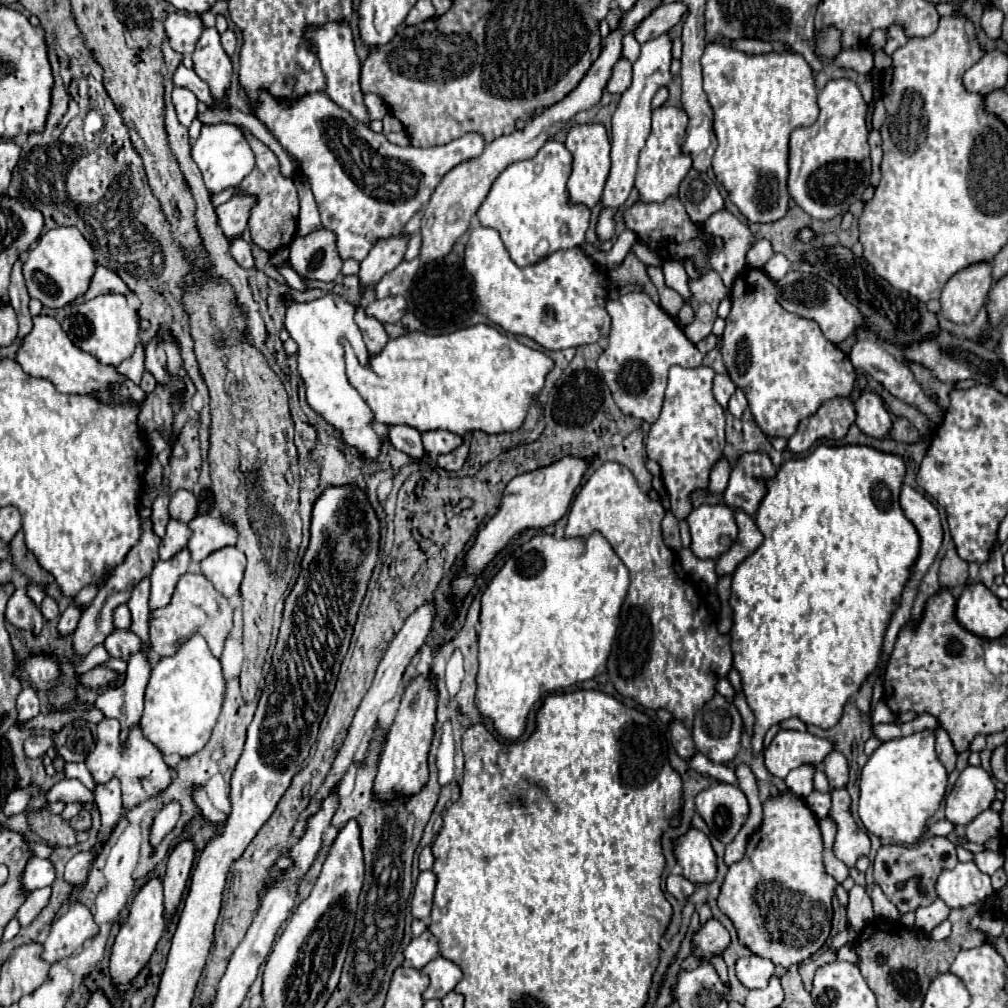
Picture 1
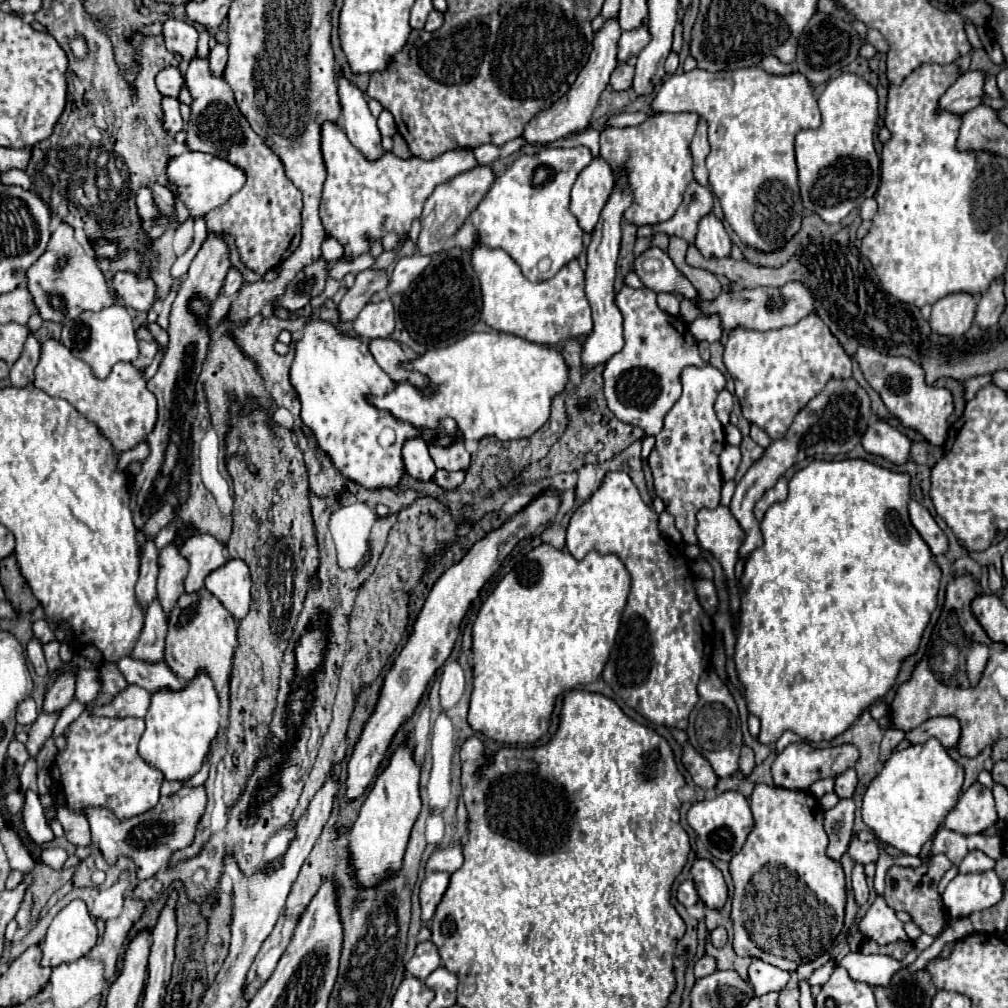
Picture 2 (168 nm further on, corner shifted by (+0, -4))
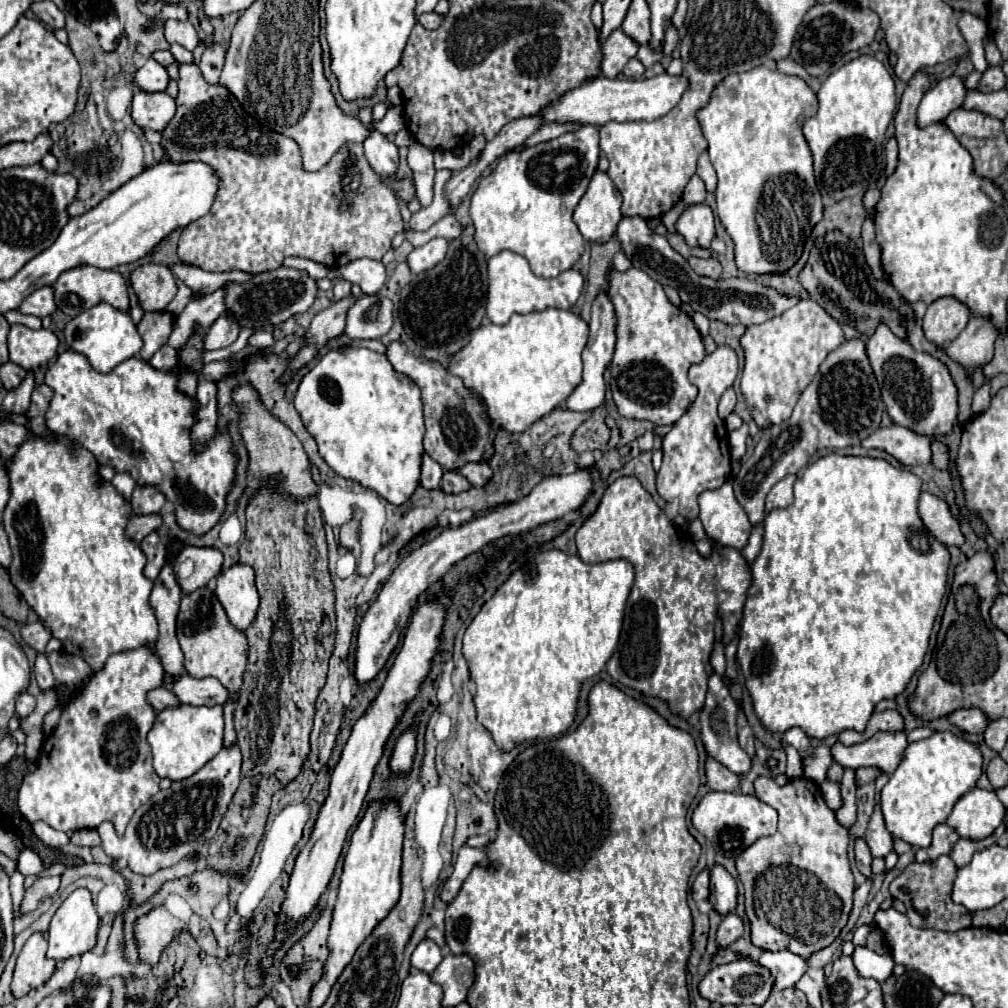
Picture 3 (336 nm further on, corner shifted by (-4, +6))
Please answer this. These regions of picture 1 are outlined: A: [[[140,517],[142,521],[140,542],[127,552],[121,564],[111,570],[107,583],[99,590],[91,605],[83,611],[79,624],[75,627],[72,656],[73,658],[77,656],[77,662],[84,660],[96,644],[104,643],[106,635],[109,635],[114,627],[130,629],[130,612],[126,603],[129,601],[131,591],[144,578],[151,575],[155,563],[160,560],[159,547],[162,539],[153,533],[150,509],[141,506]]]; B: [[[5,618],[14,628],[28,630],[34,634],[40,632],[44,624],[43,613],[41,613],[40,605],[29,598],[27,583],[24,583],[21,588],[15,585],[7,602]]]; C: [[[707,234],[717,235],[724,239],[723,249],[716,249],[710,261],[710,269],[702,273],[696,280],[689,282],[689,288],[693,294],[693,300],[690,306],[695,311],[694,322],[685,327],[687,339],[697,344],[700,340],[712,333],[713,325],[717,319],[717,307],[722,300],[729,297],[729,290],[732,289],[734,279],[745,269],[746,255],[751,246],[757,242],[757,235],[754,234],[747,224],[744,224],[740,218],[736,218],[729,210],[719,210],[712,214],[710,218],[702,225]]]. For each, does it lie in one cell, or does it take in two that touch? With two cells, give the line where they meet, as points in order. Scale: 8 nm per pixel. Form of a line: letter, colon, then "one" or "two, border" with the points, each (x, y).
A: two, border (125, 604), (120, 605), (112, 613), (114, 626)
B: one
C: two, border (710, 269), (713, 268), (716, 271), (729, 289)

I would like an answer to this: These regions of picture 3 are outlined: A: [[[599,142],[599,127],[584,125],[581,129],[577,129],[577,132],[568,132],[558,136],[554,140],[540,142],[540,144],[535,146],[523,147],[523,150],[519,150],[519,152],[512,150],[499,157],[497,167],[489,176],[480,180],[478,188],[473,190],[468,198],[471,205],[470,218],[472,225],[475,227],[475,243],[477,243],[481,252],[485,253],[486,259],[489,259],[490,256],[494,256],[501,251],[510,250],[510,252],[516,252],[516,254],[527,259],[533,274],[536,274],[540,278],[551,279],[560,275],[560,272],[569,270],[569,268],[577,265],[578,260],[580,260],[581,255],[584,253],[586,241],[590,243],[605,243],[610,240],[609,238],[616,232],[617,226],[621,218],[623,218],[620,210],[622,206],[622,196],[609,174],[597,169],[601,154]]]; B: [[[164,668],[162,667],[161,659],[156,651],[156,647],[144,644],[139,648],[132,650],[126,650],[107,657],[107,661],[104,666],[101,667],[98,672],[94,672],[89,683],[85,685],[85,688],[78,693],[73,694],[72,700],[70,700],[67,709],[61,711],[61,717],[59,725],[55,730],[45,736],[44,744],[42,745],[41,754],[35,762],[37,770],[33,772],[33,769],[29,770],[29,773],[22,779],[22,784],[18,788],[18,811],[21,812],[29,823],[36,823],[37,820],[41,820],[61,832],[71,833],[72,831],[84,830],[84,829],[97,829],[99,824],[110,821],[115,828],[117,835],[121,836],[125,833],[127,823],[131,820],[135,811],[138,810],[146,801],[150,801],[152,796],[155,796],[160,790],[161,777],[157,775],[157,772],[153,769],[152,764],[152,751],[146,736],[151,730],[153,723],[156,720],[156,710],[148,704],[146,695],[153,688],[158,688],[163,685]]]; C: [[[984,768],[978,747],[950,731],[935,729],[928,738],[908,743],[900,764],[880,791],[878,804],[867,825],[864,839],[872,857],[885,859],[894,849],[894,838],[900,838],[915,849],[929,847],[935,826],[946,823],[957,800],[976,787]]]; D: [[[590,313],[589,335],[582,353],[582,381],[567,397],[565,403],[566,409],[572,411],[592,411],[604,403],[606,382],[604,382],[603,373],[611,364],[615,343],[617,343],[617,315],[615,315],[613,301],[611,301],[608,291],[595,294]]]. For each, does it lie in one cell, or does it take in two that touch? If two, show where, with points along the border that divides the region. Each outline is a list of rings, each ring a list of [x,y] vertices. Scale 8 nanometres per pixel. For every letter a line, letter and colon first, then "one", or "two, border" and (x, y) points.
A: two, border (597, 170), (590, 176), (587, 187), (576, 203), (572, 215), (572, 219), (585, 241)
B: one
C: two, border (878, 802), (884, 825), (894, 837)
D: one

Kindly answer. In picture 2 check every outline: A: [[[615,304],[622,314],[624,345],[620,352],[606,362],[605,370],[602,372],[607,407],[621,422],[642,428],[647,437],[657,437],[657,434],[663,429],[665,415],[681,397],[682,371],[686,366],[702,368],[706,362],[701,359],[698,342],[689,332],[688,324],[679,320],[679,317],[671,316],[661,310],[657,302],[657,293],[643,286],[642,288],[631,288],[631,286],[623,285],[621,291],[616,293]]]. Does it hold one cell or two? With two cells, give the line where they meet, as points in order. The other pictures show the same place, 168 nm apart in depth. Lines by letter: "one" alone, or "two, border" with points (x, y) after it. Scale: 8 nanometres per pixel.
A: one

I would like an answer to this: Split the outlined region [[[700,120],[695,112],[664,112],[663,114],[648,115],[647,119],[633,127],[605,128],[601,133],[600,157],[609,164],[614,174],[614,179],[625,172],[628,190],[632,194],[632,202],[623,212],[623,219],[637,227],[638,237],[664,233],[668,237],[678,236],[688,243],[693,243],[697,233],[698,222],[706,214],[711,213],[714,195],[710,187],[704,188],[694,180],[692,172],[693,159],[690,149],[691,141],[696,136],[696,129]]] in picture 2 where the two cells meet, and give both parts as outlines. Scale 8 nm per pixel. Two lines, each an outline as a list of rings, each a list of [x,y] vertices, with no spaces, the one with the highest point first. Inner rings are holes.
[[[664,112],[663,114],[648,115],[647,119],[633,127],[605,128],[601,133],[600,157],[609,164],[614,174],[614,179],[625,172],[628,190],[632,194],[632,202],[623,212],[623,219],[637,227],[660,224],[670,220],[683,201],[683,193],[689,183],[694,180],[692,172],[693,159],[690,149],[691,141],[696,136],[696,129],[700,120],[695,112]]]
[[[693,180],[683,193],[683,201],[677,208],[670,220],[660,224],[640,226],[637,232],[638,237],[664,233],[668,237],[678,236],[684,238],[688,243],[693,243],[697,233],[698,222],[706,214],[711,213],[713,208],[714,195],[710,187],[704,188],[697,181]]]

